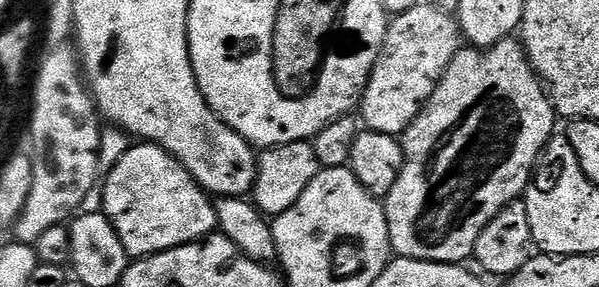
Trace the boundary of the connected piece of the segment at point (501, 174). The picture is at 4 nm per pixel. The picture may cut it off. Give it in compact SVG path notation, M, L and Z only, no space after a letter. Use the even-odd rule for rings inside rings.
M506 39L497 45L488 47L461 47L451 59L447 71L441 77L440 83L429 97L429 101L421 113L405 129L400 138L401 150L405 153L403 167L399 171L399 179L395 179L395 187L391 187L389 194L383 198L385 214L387 215L387 227L391 235L393 252L397 257L410 257L416 261L444 261L446 263L465 263L473 257L473 248L487 223L503 211L512 201L518 200L529 186L529 179L533 175L533 168L541 154L541 149L554 136L553 121L555 122L555 110L548 92L541 84L540 77L533 71L529 64L529 58L525 56L525 47L517 39Z

